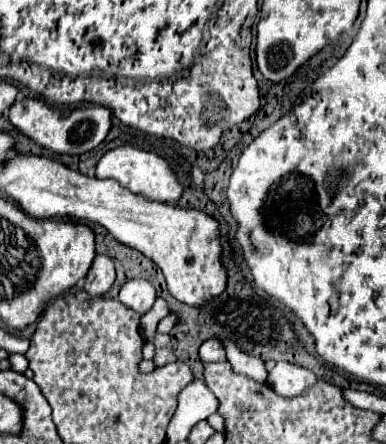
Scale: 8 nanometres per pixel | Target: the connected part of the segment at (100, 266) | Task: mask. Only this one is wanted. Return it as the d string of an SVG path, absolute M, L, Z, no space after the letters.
M97 255L85 277L83 291L89 295L89 299L103 297L103 293L107 293L111 289L113 281L115 281L113 261L107 255Z

